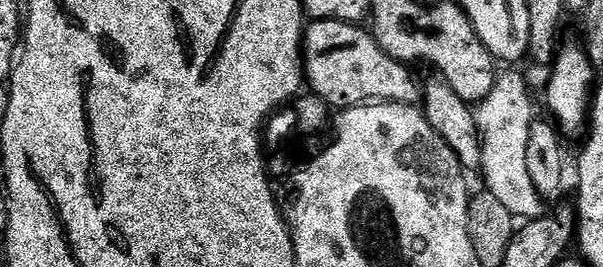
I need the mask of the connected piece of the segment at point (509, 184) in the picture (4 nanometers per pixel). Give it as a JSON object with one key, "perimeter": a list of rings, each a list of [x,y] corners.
{"perimeter":[[[500,72],[493,83],[493,91],[475,109],[475,122],[483,144],[481,176],[487,180],[486,192],[497,195],[516,219],[534,219],[544,216],[544,198],[540,197],[531,178],[531,116],[535,105],[531,102],[531,89],[519,73]]]}

